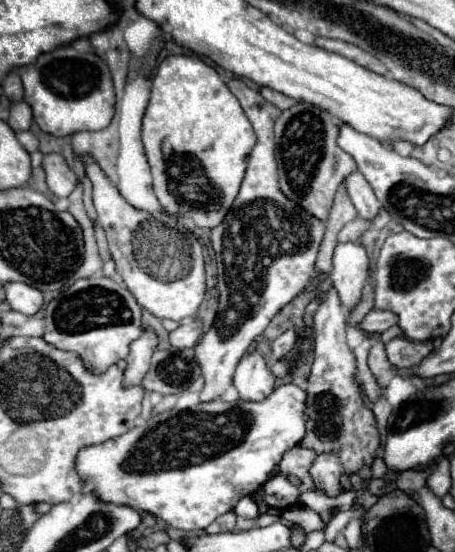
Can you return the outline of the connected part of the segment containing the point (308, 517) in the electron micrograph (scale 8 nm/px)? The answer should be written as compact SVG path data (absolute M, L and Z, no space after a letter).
M300 504L286 508L286 510L282 512L282 518L300 524L306 534L310 534L310 532L314 532L314 530L324 530L324 528L326 528L326 524L324 524L324 520L320 518L318 512L306 508L306 506L300 506Z

